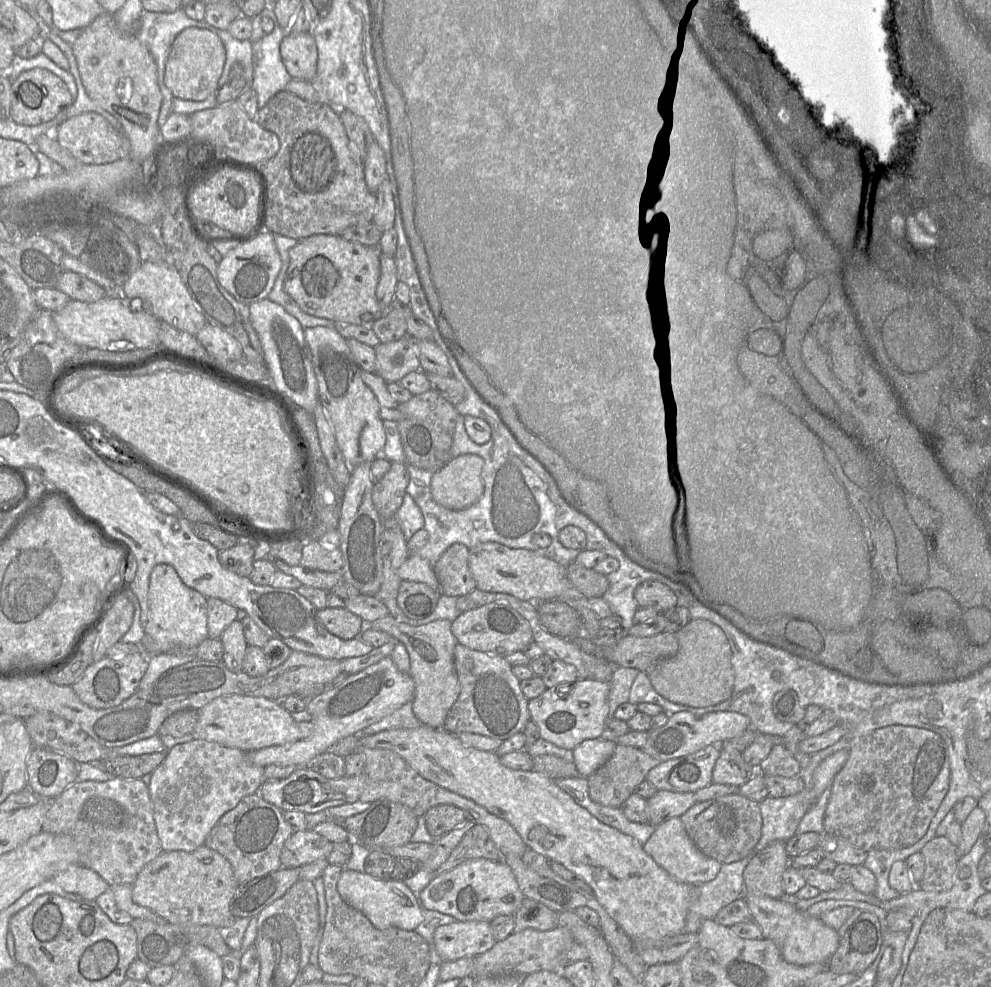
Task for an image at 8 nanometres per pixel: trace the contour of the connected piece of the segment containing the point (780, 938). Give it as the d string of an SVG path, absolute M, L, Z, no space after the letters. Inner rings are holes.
M745 891L743 899L749 908L753 921L762 931L762 938L774 942L786 962L799 966L814 963L828 964L832 955L837 951L840 944L838 932L818 918L797 910L791 903L782 899L746 895Z

